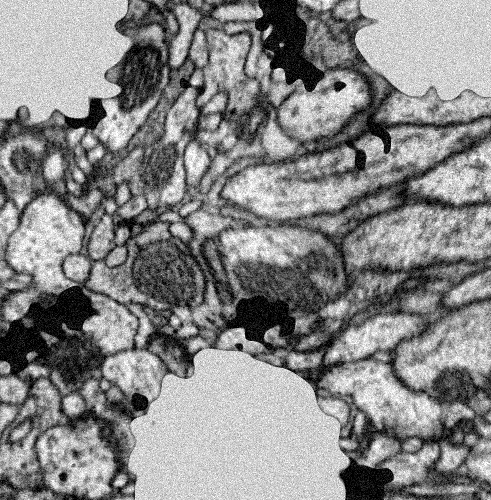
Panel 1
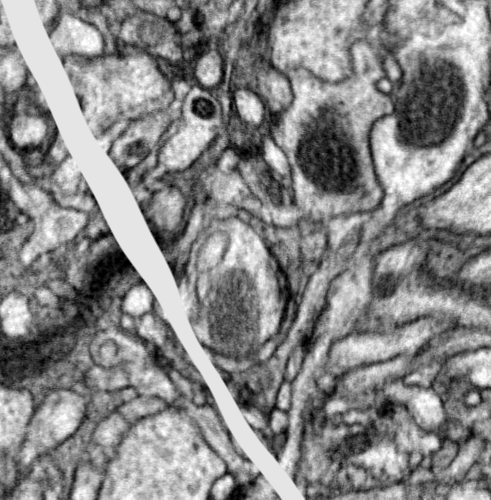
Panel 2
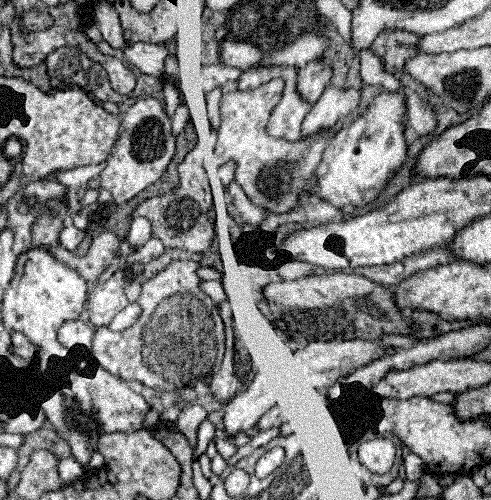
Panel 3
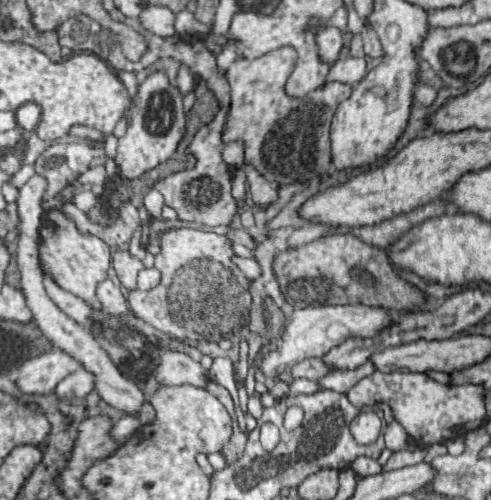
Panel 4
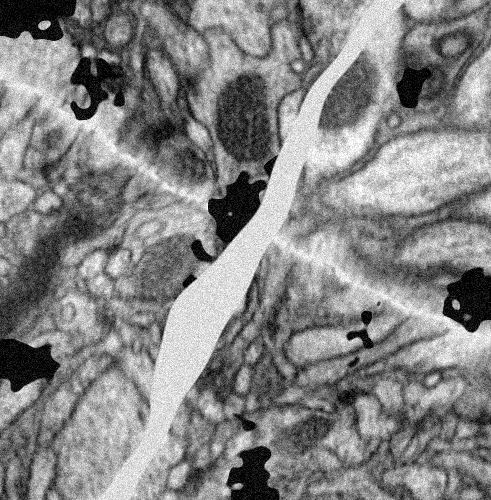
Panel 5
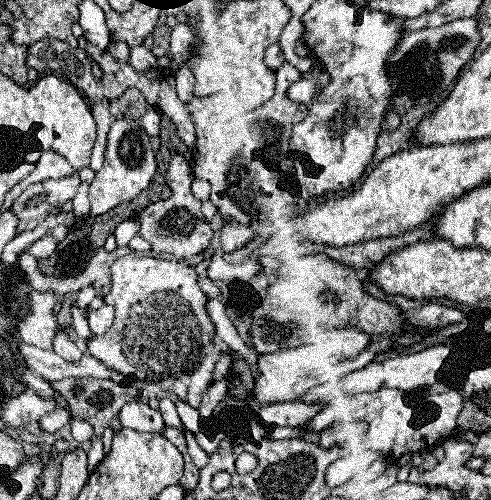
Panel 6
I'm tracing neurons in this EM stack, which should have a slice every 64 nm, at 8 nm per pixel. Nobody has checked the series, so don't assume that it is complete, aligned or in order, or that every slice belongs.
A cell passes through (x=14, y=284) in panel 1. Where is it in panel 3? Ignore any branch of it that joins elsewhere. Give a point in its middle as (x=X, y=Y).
(x=25, y=348)

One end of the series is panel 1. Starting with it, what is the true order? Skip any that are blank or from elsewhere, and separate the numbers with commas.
1, 3, 4, 6, 5, 2

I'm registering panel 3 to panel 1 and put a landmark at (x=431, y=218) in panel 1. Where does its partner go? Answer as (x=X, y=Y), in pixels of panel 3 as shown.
(x=468, y=283)

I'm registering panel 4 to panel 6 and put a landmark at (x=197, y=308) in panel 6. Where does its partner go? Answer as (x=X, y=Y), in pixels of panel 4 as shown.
(x=239, y=272)

